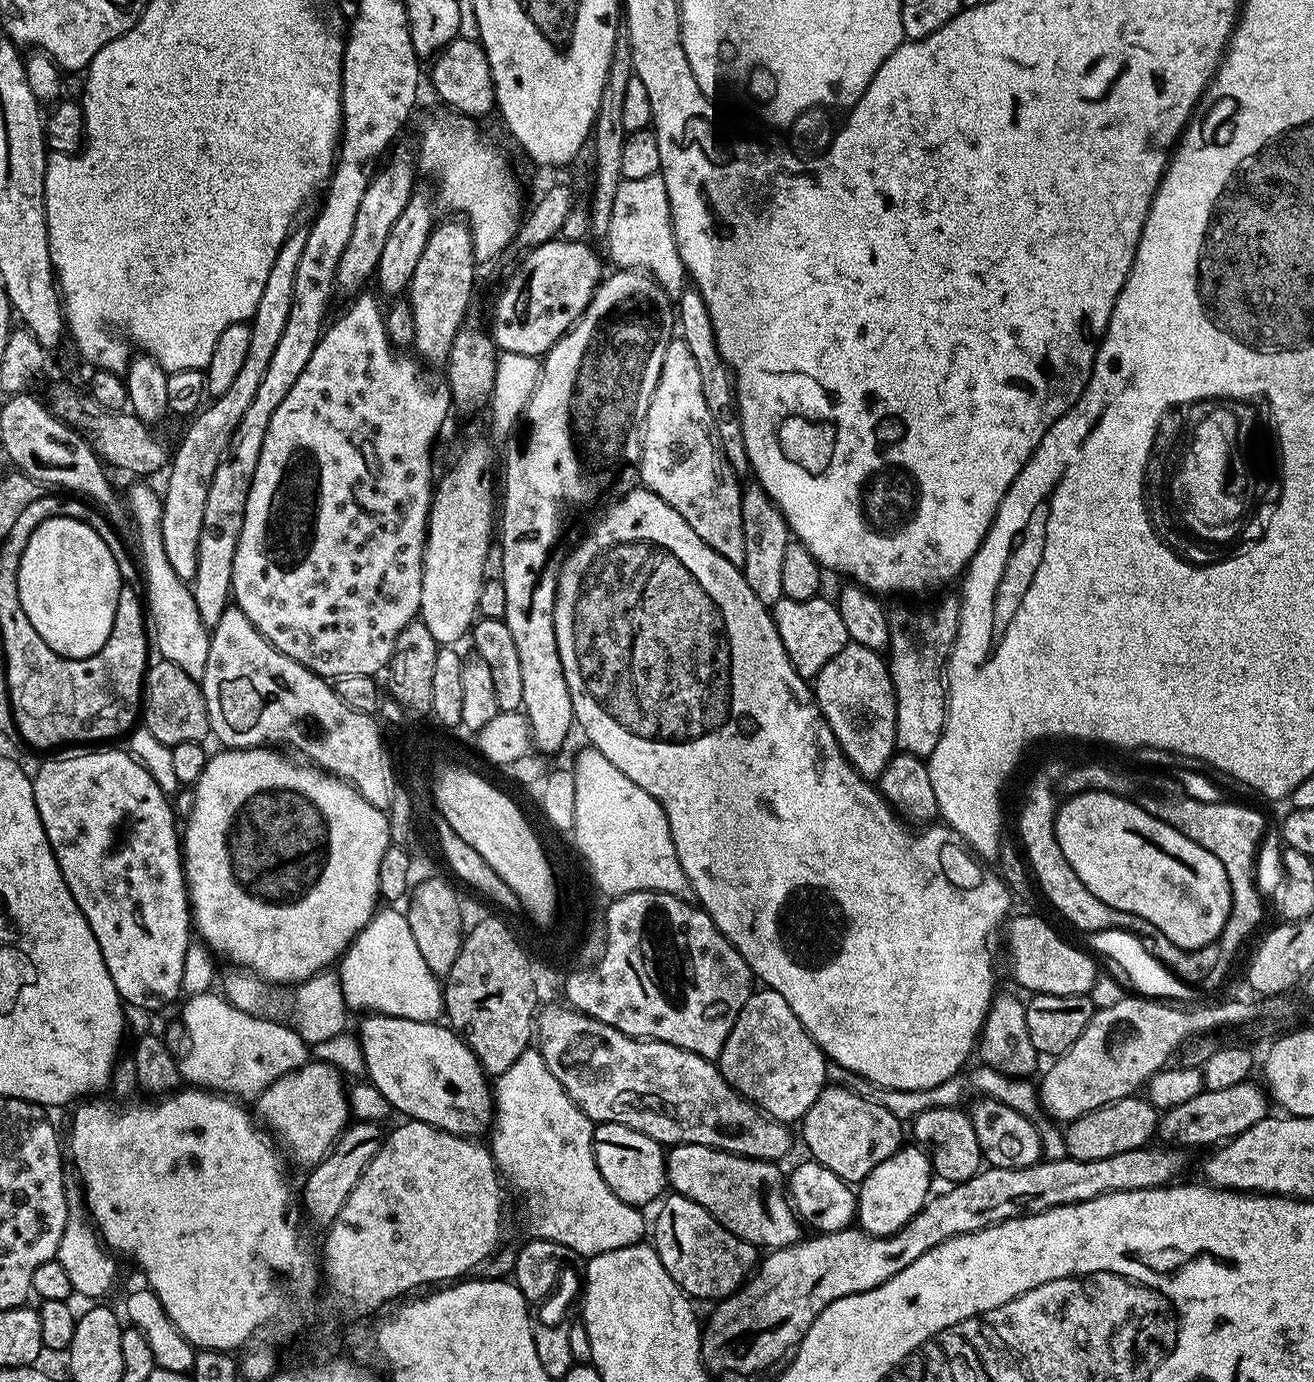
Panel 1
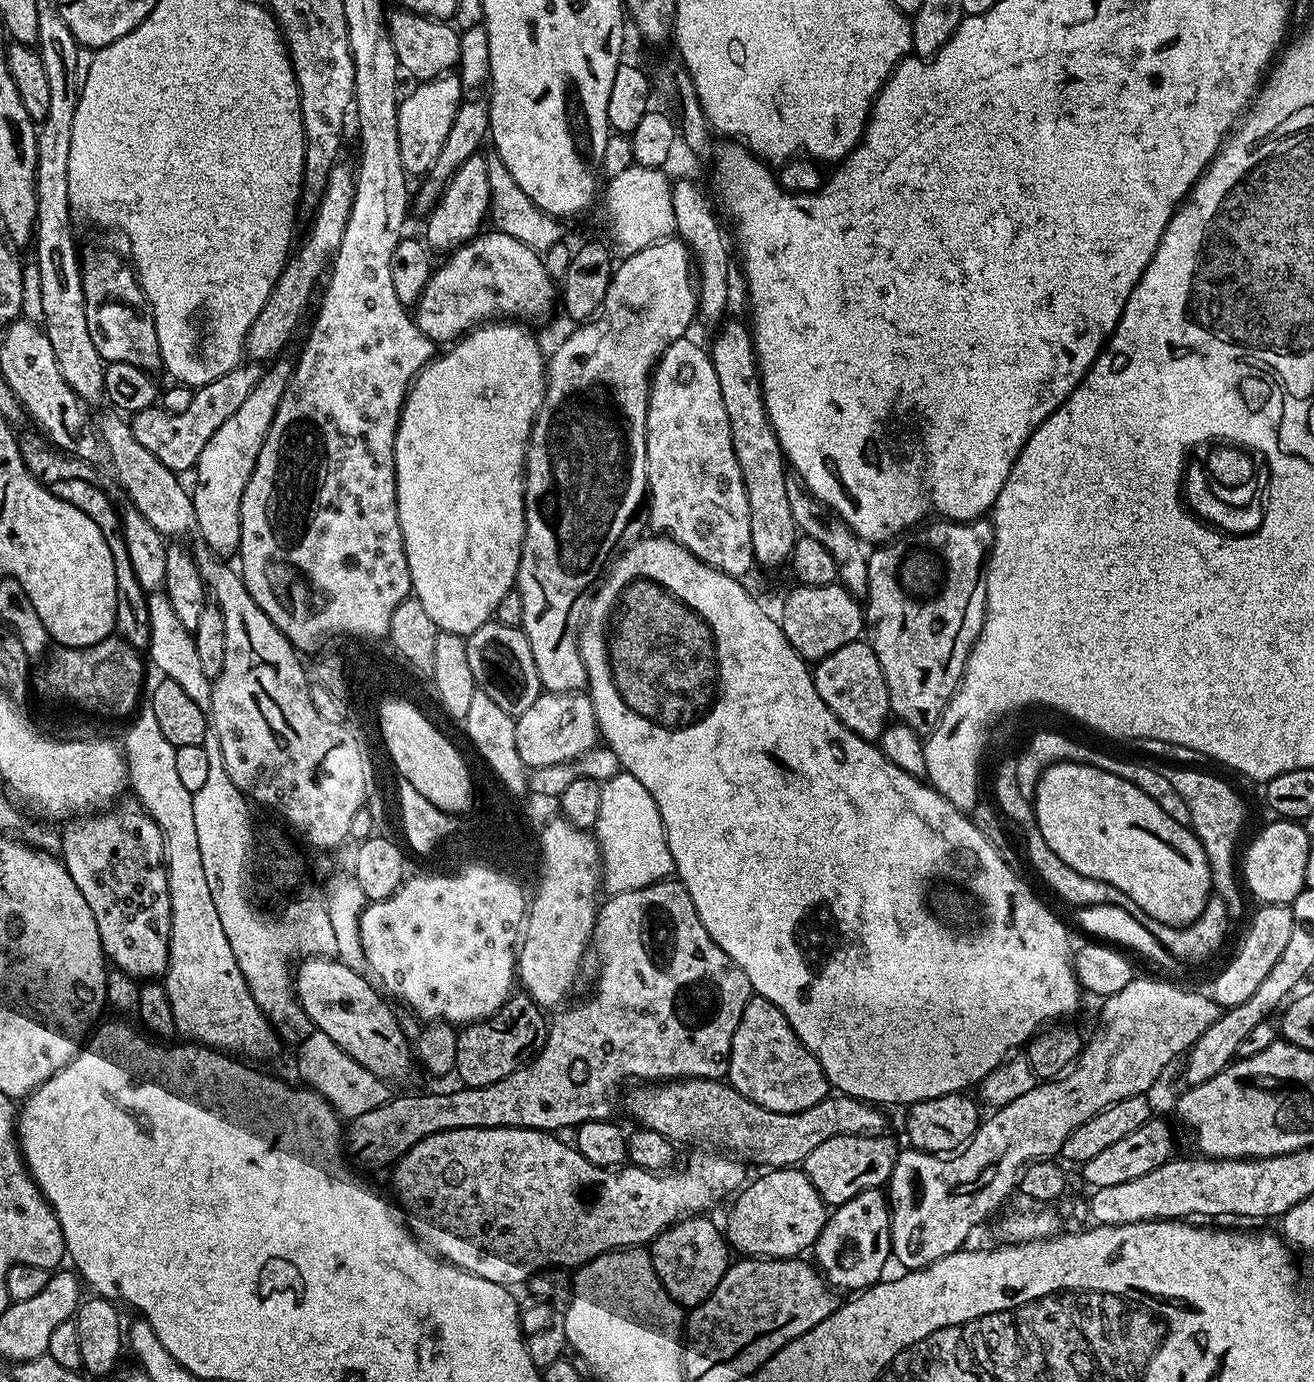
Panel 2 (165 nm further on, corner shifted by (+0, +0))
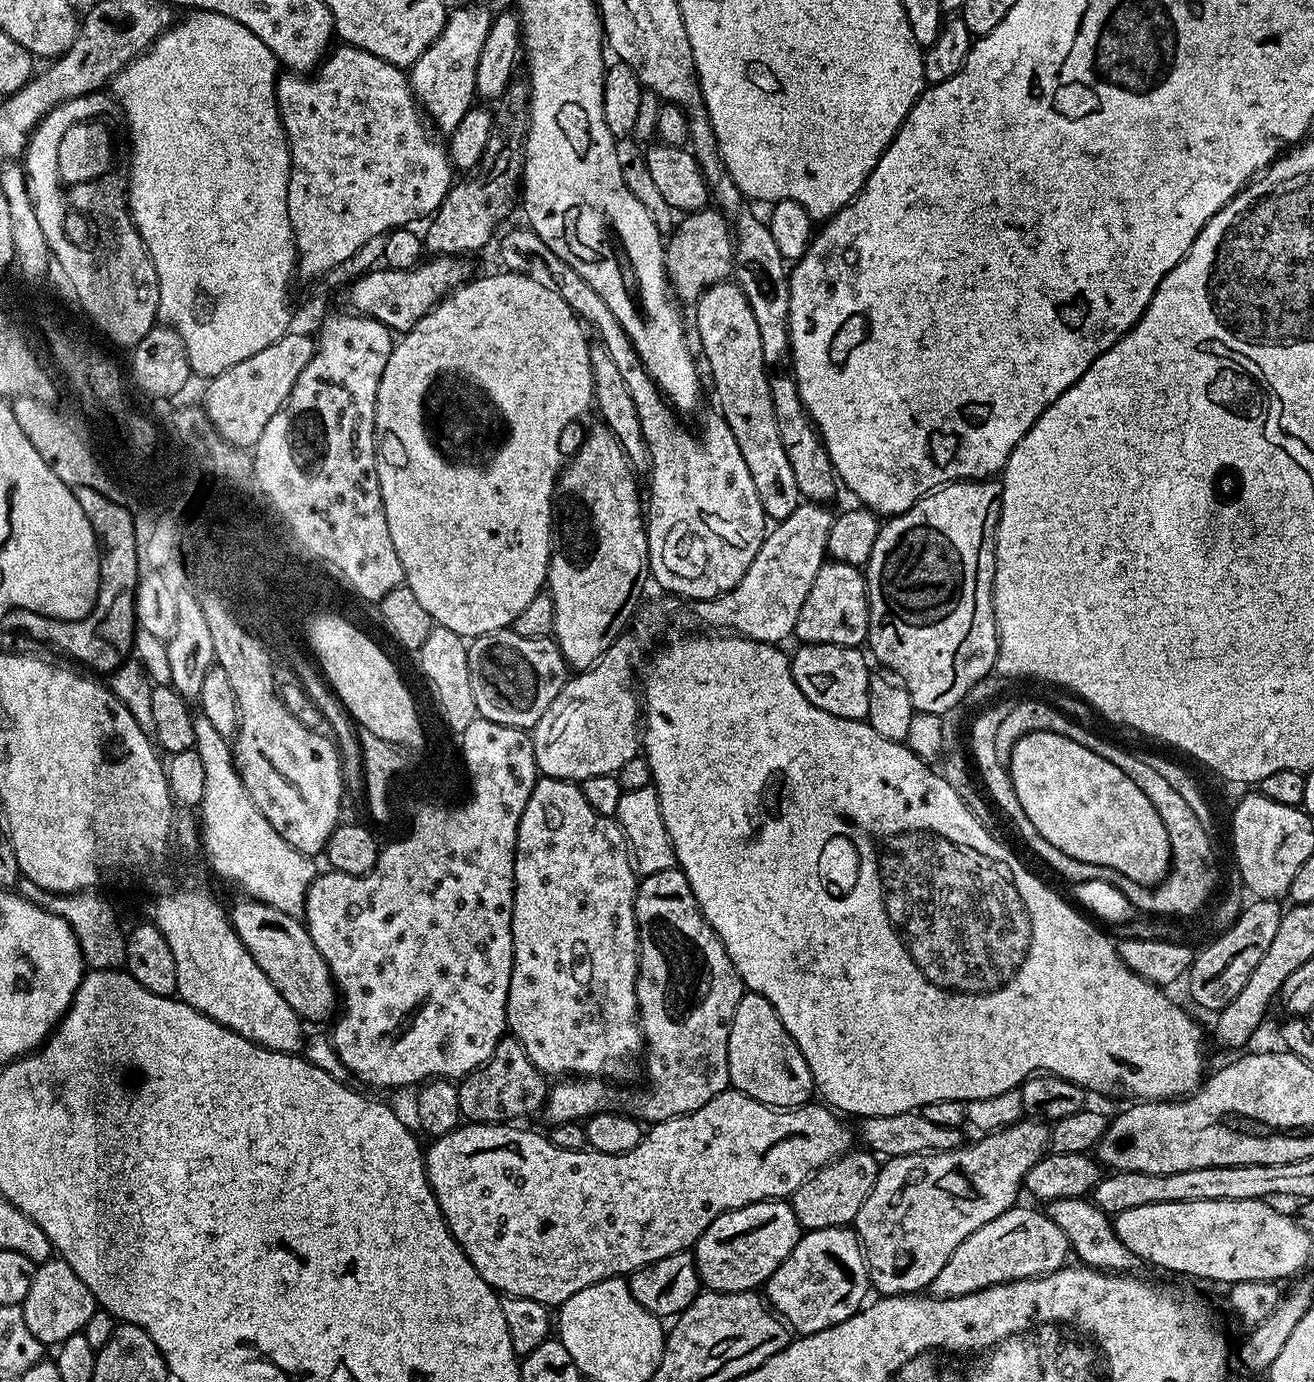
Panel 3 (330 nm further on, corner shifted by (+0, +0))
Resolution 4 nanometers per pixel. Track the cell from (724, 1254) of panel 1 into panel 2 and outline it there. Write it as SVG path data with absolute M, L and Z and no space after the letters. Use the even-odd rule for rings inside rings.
M704 1214L685 1216L669 1224L665 1232L659 1232L650 1245L654 1270L670 1298L677 1300L685 1309L691 1310L722 1282L730 1263L730 1249L721 1225L715 1224Z

